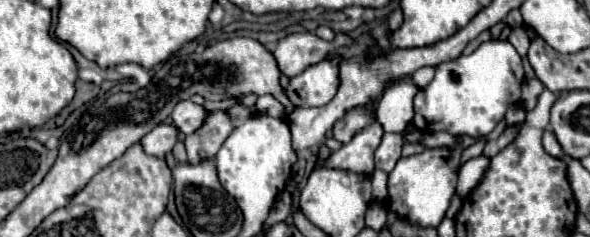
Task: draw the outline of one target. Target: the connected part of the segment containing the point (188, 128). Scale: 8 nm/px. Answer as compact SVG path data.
M191 100L179 102L179 104L175 106L173 114L171 114L175 126L177 126L179 132L183 132L183 134L193 134L195 130L199 130L199 128L205 124L207 116L209 116L209 112L207 112L203 106L191 102Z

